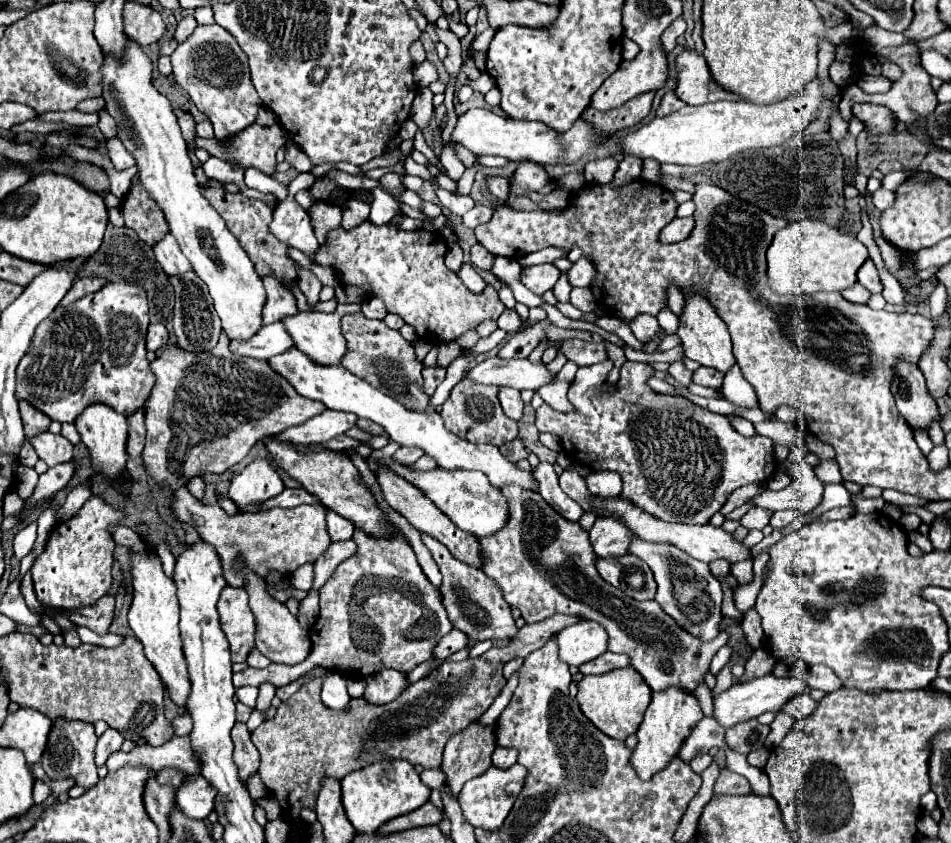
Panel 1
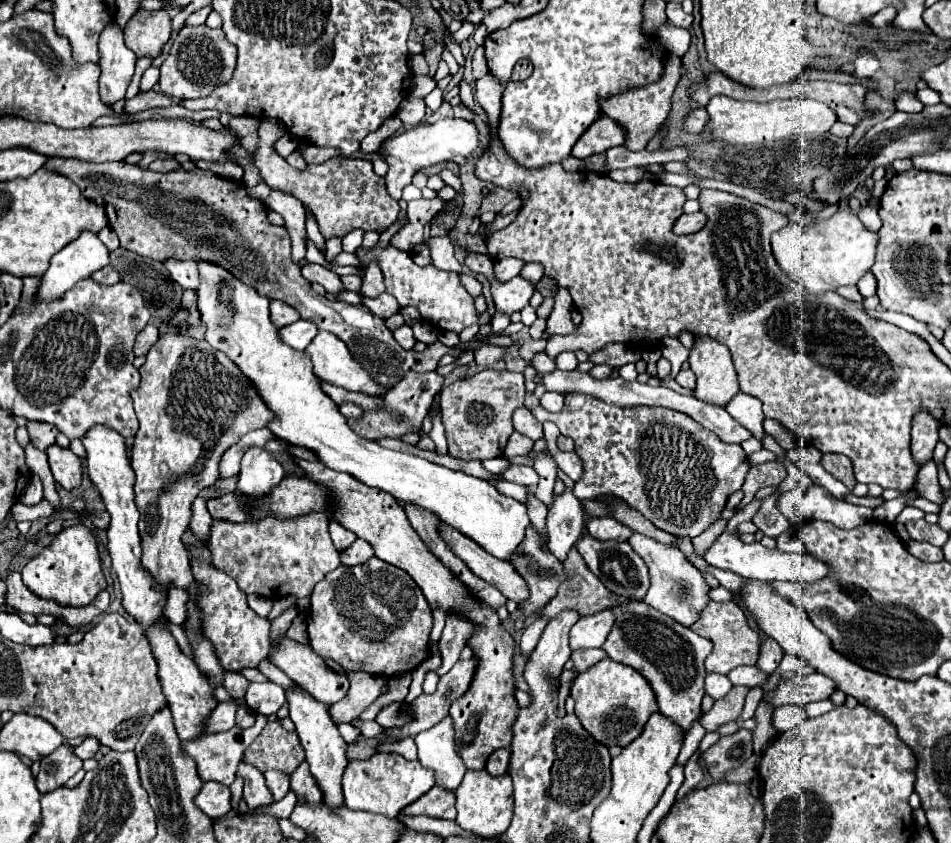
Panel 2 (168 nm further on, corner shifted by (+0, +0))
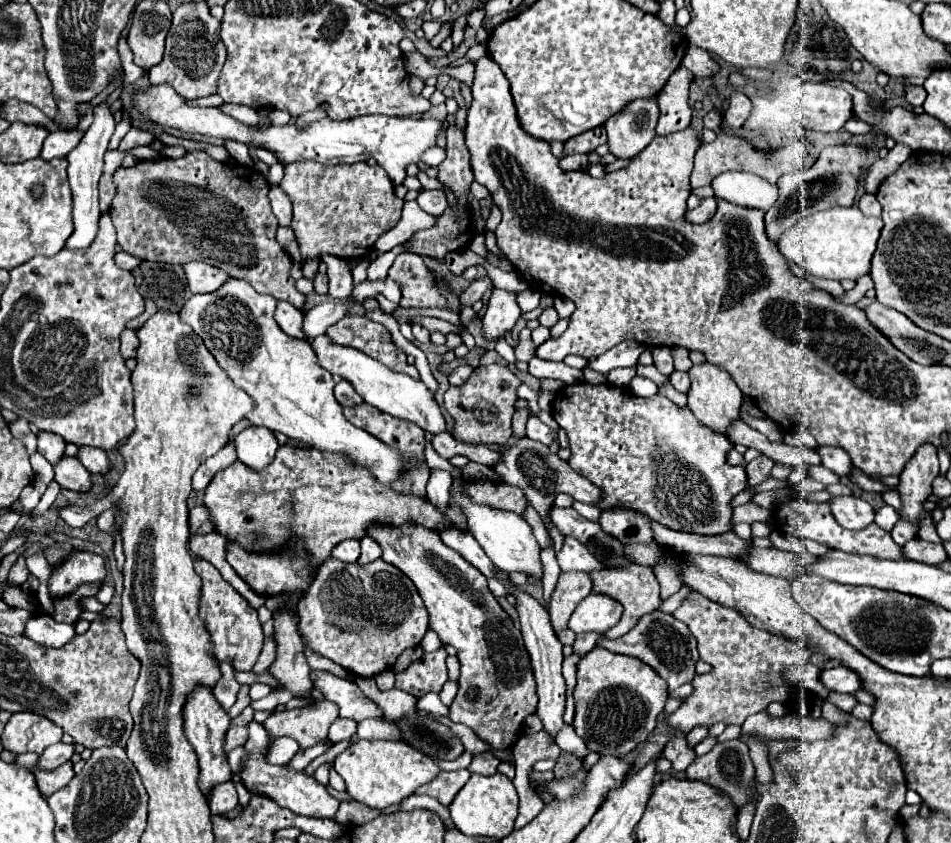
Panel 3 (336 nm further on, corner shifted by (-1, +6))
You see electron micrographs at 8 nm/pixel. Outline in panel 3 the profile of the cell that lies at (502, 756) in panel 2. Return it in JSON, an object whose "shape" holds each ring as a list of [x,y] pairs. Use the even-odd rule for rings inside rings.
{"shape":[[[484,752],[484,754],[476,754],[472,764],[468,766],[468,770],[472,774],[482,774],[482,776],[492,776],[496,770],[498,770],[498,764],[500,760],[496,760],[490,752]]]}

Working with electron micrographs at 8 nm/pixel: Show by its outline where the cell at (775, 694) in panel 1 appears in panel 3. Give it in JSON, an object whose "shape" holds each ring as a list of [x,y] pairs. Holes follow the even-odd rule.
{"shape":[[[846,666],[822,670],[820,680],[832,692],[848,692],[848,694],[854,694],[854,692],[862,690],[862,678],[858,678],[858,674],[854,674]]]}

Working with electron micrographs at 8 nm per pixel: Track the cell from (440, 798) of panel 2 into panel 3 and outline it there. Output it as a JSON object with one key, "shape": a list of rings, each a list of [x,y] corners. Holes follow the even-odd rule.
{"shape":[[[440,770],[440,774],[432,782],[420,786],[416,792],[428,794],[436,798],[440,804],[448,806],[454,800],[454,796],[460,792],[460,788],[468,782],[468,778],[470,778],[468,770],[452,770],[452,772]]]}

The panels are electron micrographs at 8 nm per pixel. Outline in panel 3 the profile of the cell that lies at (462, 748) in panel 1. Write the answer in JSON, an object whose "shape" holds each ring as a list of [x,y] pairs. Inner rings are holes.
{"shape":[[[406,524],[400,528],[372,526],[368,536],[372,536],[380,544],[382,558],[394,564],[398,570],[402,570],[416,584],[430,614],[430,630],[434,630],[440,636],[442,644],[452,644],[456,648],[456,656],[460,660],[460,688],[454,702],[450,704],[448,718],[456,724],[472,728],[492,748],[498,750],[512,748],[516,736],[522,732],[526,716],[536,712],[538,696],[530,656],[524,646],[522,634],[488,590],[488,580],[472,564],[468,564],[456,550],[448,548],[436,532],[424,530],[422,526],[416,524]]]}

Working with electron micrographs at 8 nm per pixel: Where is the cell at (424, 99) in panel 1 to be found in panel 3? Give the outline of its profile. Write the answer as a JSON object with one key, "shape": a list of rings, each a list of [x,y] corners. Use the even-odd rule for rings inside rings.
{"shape":[[[416,50],[404,54],[404,66],[406,66],[406,72],[408,72],[408,74],[416,74],[416,76],[420,76],[422,80],[440,74],[440,70],[434,68],[434,66],[430,66],[428,60],[426,60],[420,52],[416,52]]]}

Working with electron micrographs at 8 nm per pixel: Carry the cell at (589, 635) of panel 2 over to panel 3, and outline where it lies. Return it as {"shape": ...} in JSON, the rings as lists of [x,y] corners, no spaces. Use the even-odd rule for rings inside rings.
{"shape":[[[588,594],[570,616],[568,628],[578,632],[600,632],[604,634],[608,628],[616,626],[622,616],[622,604],[604,594]]]}

